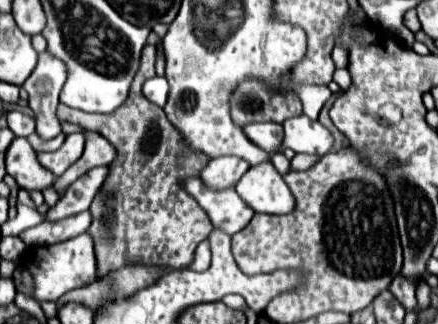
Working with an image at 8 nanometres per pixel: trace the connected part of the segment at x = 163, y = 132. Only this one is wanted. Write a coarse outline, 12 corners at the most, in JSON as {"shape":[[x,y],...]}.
{"shape":[[146,46],[112,114],[60,122],[118,150],[90,206],[102,278],[186,268],[214,228],[184,190],[210,158],[162,108]]}

